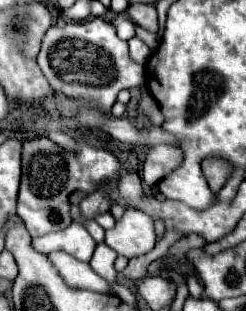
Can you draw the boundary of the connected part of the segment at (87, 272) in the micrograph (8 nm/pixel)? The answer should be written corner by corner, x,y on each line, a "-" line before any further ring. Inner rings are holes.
49,254
49,260
55,264
55,268
61,272
61,276
65,278
65,282
73,288
89,288
95,292
107,292
109,284
97,276
89,264
85,262
77,262
75,258
71,258
69,254

